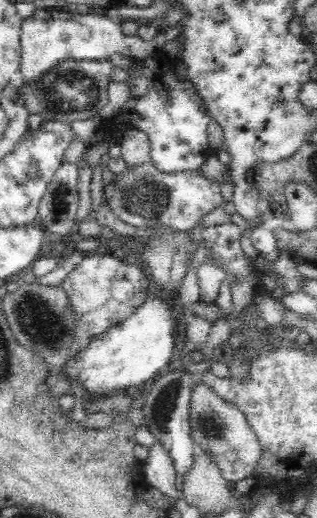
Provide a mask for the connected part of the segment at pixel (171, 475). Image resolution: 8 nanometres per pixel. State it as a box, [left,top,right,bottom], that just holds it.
[142,440,183,500]

